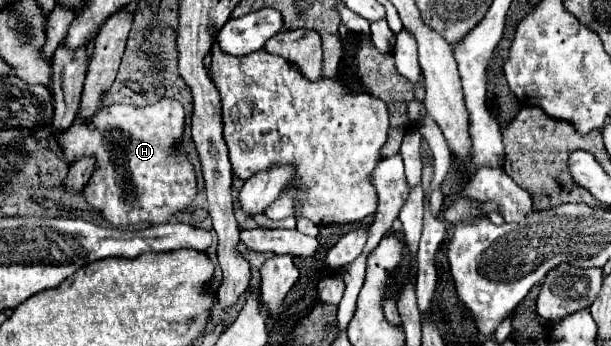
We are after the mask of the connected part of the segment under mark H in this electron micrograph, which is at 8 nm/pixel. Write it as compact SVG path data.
M161 98L157 104L145 108L123 104L101 108L87 124L75 120L57 142L65 150L69 164L83 156L97 158L97 170L85 184L85 198L89 206L101 212L111 224L165 224L177 210L189 208L197 192L191 162L185 154L173 150L181 140L183 126L183 106L177 100Z

